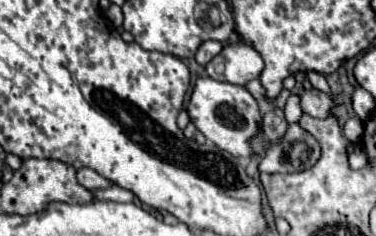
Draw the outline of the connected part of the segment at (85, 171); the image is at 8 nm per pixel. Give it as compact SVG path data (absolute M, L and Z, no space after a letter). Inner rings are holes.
M80 168L80 170L76 172L76 178L78 178L78 182L80 182L84 188L88 188L88 190L112 186L112 182L108 182L106 178L102 178L100 174L96 174L96 172L90 170L90 168Z

